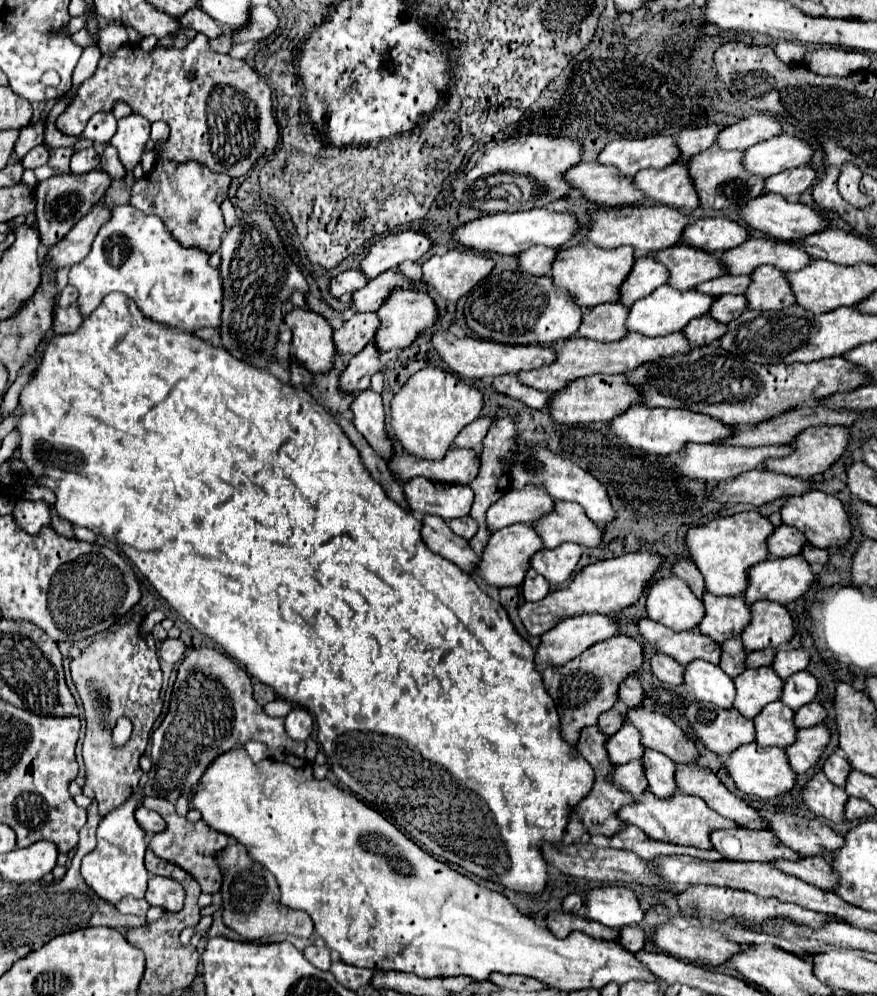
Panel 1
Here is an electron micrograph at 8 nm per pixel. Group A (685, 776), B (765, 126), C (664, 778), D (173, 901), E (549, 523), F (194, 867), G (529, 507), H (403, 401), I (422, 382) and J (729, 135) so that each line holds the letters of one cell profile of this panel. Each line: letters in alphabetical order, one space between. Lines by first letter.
A
B J
C
D
E
F
G
H I

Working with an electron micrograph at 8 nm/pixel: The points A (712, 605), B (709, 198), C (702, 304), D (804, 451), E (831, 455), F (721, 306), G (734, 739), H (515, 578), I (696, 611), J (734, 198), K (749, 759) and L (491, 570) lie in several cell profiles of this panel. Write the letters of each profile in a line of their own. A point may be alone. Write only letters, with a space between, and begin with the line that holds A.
A
B J
C
D E
F
G
H L
I
K

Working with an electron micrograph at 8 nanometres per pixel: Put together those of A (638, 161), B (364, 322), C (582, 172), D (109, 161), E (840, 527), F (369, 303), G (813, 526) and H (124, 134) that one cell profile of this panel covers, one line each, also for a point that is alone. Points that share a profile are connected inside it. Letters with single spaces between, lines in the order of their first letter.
A
B
C
D
E G
F
H

